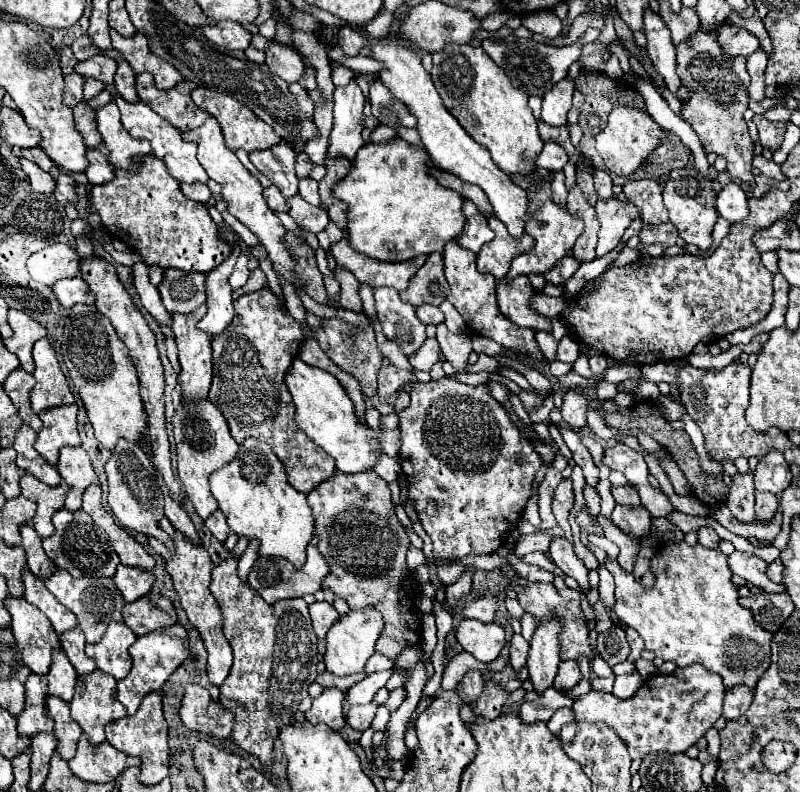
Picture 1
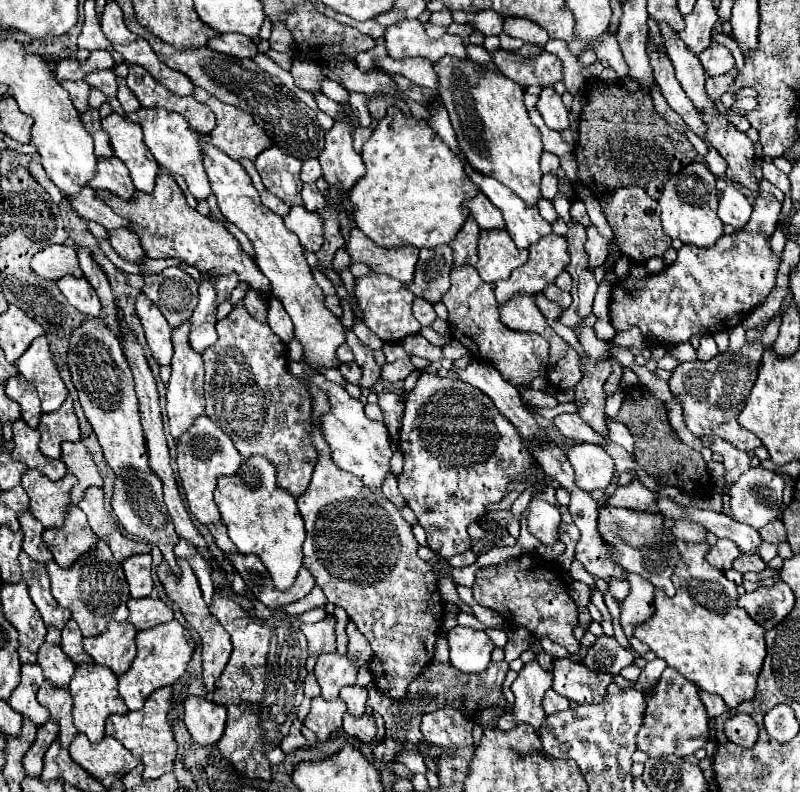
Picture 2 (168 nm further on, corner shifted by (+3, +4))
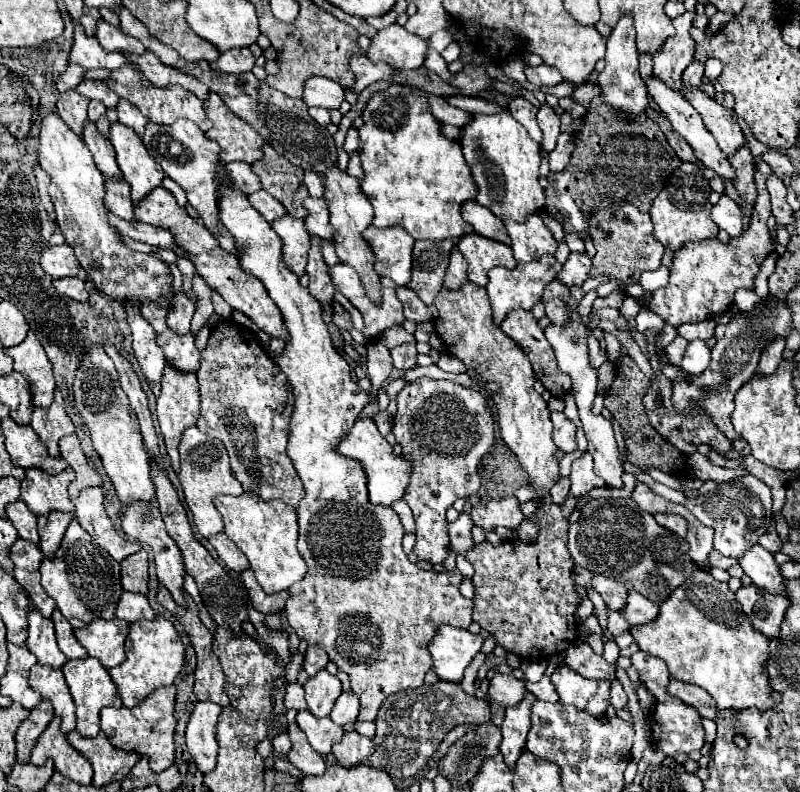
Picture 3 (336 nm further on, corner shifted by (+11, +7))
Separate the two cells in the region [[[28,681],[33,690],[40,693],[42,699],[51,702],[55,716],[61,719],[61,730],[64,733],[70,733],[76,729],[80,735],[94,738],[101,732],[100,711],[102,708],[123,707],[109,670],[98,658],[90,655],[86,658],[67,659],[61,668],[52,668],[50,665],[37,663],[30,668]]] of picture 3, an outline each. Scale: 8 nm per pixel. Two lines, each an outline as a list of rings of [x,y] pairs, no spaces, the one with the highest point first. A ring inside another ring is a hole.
[[[90,655],[86,658],[67,659],[67,662],[63,664],[62,673],[76,706],[76,731],[86,738],[94,738],[101,732],[100,711],[102,708],[123,707],[116,684],[102,662]]]
[[[35,664],[30,668],[30,686],[40,693],[42,699],[49,700],[54,707],[55,716],[61,719],[61,730],[70,733],[76,729],[76,706],[61,668]]]

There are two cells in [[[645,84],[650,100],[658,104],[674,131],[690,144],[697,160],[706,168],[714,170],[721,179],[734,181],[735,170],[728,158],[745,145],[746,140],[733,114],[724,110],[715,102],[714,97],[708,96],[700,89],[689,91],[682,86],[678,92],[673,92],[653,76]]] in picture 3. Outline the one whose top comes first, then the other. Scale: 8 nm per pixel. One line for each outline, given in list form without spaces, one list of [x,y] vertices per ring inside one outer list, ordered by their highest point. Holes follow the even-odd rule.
[[[651,76],[646,82],[647,90],[650,100],[656,102],[663,113],[665,113],[666,119],[672,124],[672,128],[676,131],[682,139],[686,140],[687,144],[690,144],[692,151],[696,155],[697,160],[701,162],[706,168],[714,170],[716,174],[722,179],[735,180],[735,170],[728,161],[729,156],[726,156],[712,136],[711,132],[706,129],[702,120],[702,115],[682,96],[680,91],[673,92],[670,88],[666,87],[659,79]]]
[[[683,86],[679,91],[702,115],[704,126],[714,136],[718,147],[726,156],[734,155],[742,145],[745,145],[746,140],[739,124],[736,123],[737,120],[733,114],[718,105],[714,97],[708,96],[700,89],[689,91]]]

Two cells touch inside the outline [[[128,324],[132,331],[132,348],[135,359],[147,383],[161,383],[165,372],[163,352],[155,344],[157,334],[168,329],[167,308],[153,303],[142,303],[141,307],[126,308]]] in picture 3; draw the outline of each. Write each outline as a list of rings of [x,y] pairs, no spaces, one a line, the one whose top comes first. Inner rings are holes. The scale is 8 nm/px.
[[[142,303],[138,309],[143,319],[146,319],[147,323],[151,324],[151,327],[154,328],[157,334],[168,329],[167,308],[155,306],[153,303]]]
[[[126,308],[126,313],[132,331],[134,356],[141,368],[143,380],[150,385],[161,383],[163,372],[165,372],[165,359],[163,359],[161,348],[155,344],[157,332],[146,319],[143,319],[138,308]]]

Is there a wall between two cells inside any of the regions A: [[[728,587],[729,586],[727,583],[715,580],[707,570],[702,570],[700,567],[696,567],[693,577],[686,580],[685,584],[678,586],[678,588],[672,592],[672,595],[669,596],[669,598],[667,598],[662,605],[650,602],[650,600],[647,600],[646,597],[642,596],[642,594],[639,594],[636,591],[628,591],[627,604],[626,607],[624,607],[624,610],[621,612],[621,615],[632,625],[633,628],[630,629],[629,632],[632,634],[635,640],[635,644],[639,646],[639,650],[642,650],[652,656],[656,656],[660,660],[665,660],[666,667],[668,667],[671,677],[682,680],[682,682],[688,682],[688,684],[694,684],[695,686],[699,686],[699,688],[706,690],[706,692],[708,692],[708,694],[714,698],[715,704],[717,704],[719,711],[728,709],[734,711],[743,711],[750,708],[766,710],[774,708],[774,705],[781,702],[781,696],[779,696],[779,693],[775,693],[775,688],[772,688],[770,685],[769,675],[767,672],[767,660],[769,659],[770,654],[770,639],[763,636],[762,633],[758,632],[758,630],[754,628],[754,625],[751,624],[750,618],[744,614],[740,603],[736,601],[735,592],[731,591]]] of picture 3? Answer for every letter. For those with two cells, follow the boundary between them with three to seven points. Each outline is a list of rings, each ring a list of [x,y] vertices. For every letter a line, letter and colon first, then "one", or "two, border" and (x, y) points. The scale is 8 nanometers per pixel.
A: two, border (661, 605), (659, 612), (653, 620), (632, 626)

